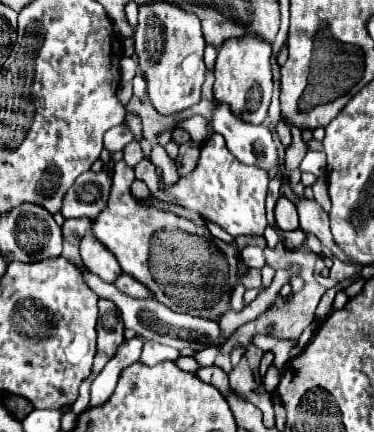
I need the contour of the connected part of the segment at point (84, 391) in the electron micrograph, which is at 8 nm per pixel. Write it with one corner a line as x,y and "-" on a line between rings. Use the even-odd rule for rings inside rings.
91,374
89,377
83,381
78,390
78,397
76,401
72,404
72,411
76,414
81,414
86,409
89,408
90,402
90,386
95,380
97,375

